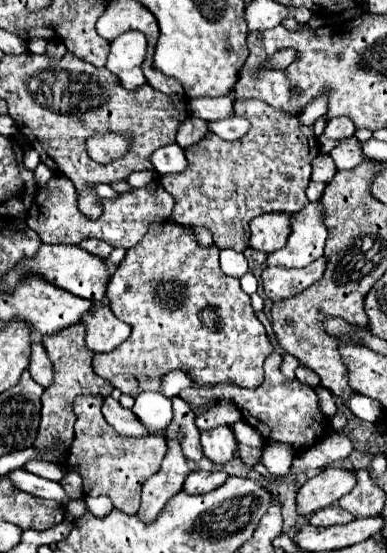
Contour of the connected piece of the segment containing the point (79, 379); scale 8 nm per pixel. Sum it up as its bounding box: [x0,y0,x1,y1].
[33,325,113,453]

